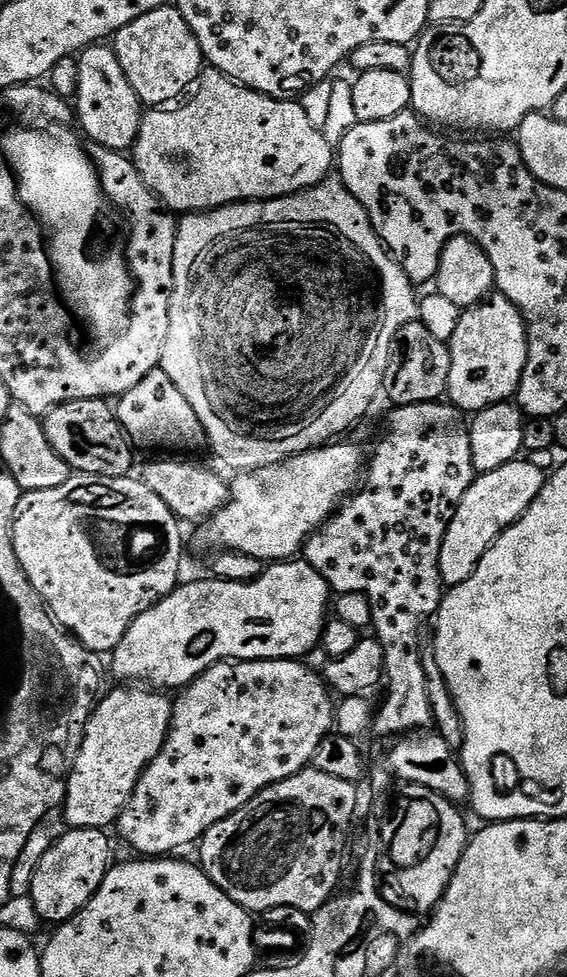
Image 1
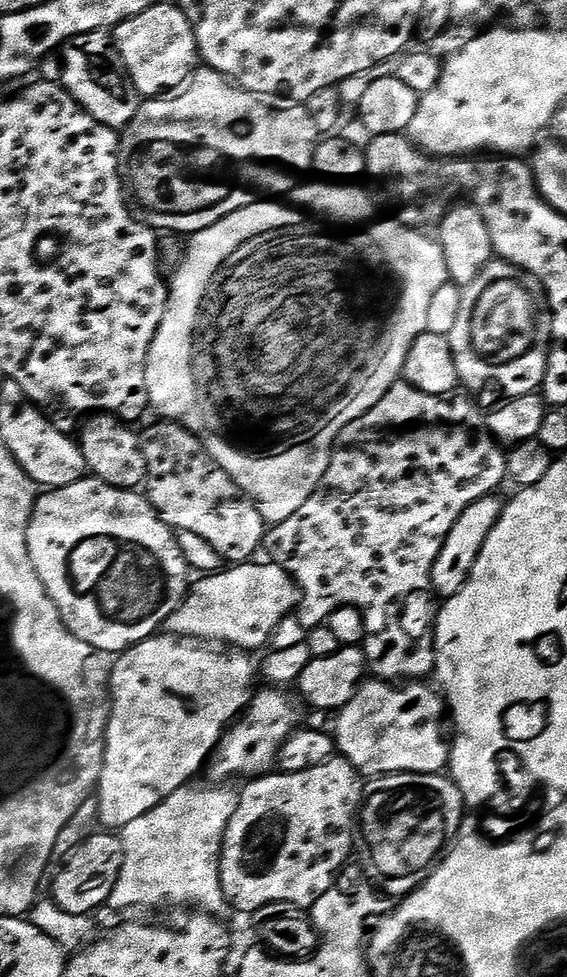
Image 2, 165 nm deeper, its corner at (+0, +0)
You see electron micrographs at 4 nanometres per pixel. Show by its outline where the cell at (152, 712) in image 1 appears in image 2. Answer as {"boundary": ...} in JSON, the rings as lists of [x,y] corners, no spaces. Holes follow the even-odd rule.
{"boundary":[[[157,634],[115,657],[102,774],[94,793],[105,829],[130,826],[134,818],[142,818],[142,814],[170,798],[174,790],[191,785],[195,781],[192,779],[205,771],[224,733],[243,716],[252,701],[258,668],[248,656],[251,655],[244,650],[221,650],[183,636]]]}

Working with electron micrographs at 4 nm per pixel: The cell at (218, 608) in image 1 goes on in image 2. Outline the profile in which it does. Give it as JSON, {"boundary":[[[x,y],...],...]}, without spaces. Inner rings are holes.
{"boundary":[[[271,562],[256,563],[228,566],[219,572],[201,575],[197,579],[200,581],[189,587],[178,610],[170,614],[167,631],[174,636],[215,642],[236,650],[262,647],[275,634],[276,627],[295,613],[300,592],[286,570]]]}

